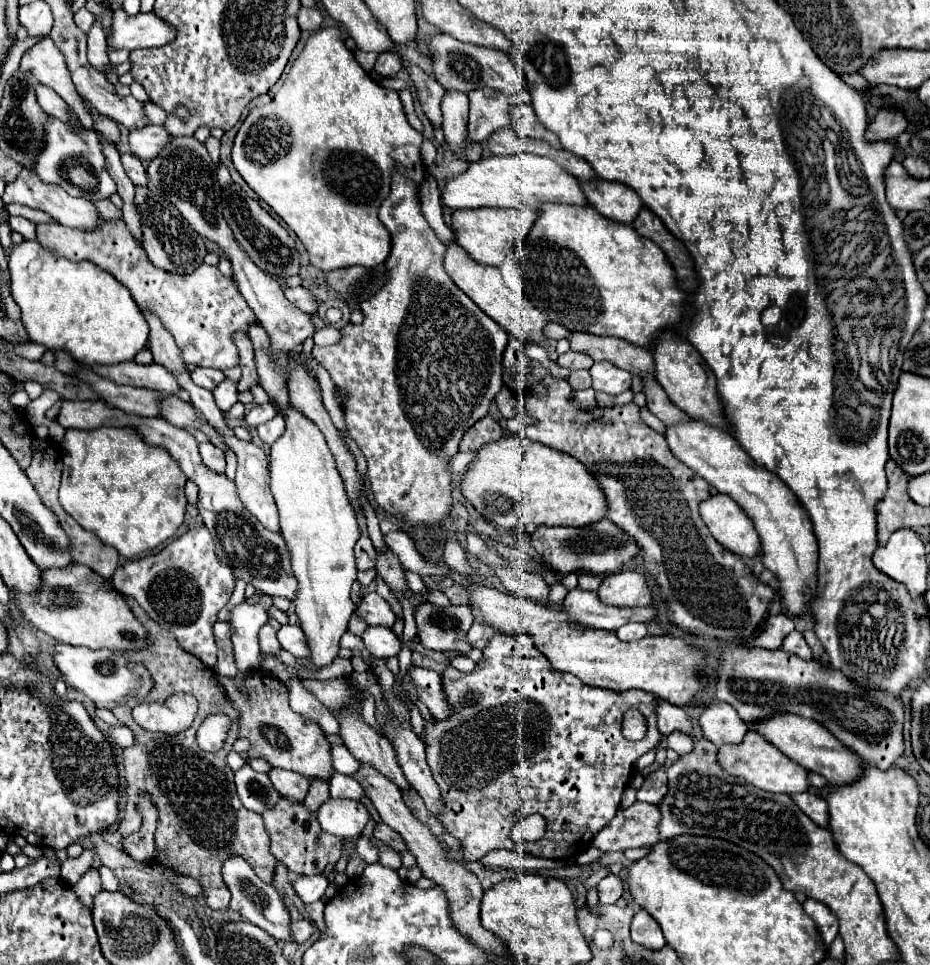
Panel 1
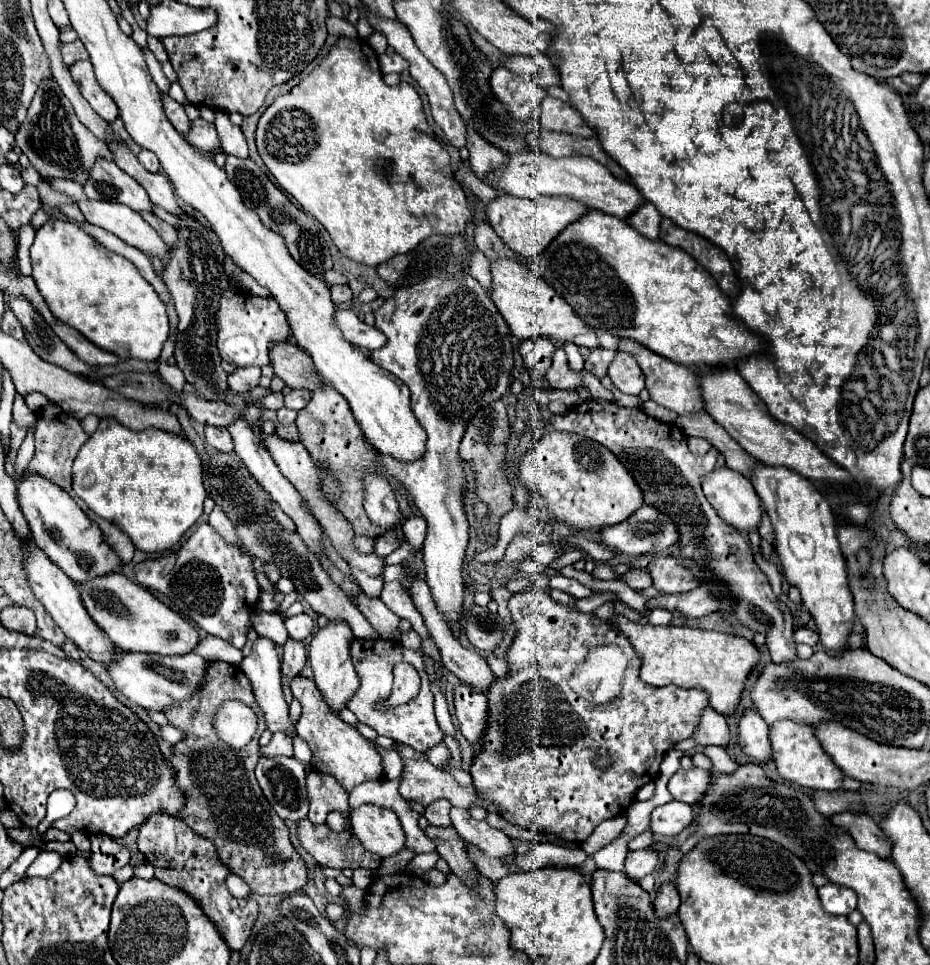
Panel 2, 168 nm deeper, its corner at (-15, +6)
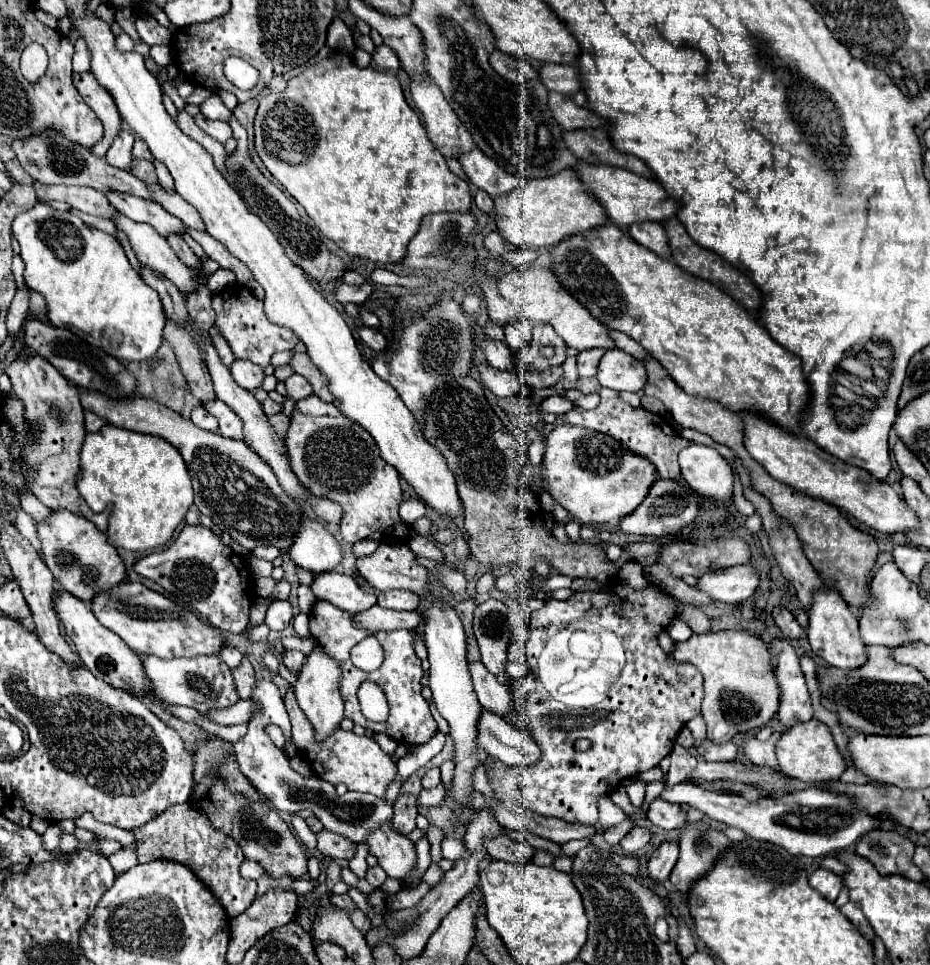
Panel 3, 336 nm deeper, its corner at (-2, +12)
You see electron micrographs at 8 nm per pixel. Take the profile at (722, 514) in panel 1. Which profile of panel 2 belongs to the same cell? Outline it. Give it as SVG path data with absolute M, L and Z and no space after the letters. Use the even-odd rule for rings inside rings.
M721 466L721 468L715 468L715 470L707 472L707 474L703 474L701 476L701 486L703 486L703 492L705 492L709 504L717 510L717 514L727 524L731 524L737 530L745 530L745 532L759 526L761 512L763 512L761 500L759 500L757 492L753 490L751 482L743 474L727 468L727 466Z

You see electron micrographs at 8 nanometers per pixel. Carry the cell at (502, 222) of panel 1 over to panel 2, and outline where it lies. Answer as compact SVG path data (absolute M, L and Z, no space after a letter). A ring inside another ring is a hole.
M497 196L493 202L487 204L487 218L493 230L503 238L503 242L515 250L517 254L525 258L539 256L559 232L567 224L573 224L577 218L581 218L589 208L583 202L575 202L565 196L545 196L545 198L535 198L535 200L523 200L515 196Z

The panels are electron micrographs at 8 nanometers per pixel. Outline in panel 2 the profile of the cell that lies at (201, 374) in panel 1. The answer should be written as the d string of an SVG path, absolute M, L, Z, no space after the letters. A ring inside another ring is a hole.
M257 366L237 368L229 376L229 388L235 392L249 392L251 388L255 388L259 384L259 378L261 378L261 368L257 368Z

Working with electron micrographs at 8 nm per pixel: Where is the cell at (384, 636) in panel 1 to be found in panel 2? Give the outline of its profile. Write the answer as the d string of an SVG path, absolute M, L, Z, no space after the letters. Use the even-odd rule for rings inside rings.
M359 592L355 596L355 604L361 610L361 614L377 628L381 638L389 640L395 630L399 630L399 616L393 614L379 598L371 598L365 592Z

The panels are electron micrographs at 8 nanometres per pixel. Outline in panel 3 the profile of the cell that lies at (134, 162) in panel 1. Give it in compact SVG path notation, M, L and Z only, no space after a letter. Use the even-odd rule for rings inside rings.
M136 140L136 142L134 142L134 150L132 150L132 154L134 154L136 160L148 160L148 162L154 162L154 158L152 158L148 146L146 146L142 140Z

